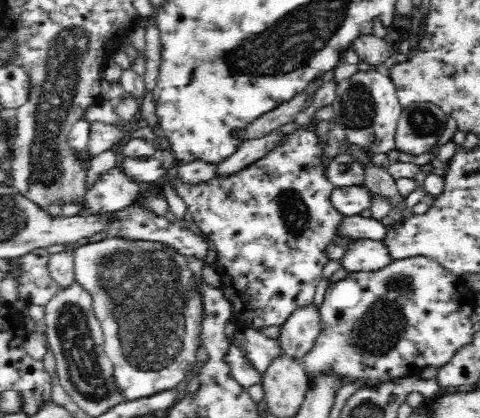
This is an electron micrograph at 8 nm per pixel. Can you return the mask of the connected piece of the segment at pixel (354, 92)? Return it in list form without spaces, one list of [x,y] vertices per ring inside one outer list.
[[[377,70],[358,71],[349,79],[338,82],[336,87],[332,123],[336,125],[339,135],[369,154],[389,153],[397,149],[395,134],[403,107],[398,101],[397,89],[390,76]]]

